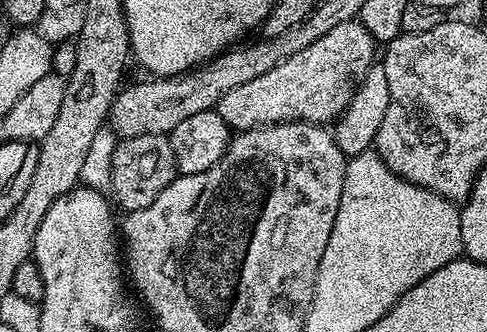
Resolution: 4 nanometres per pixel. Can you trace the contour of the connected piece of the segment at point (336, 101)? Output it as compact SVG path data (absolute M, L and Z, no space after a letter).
M361 23L337 25L326 37L318 37L314 45L306 45L302 53L286 57L282 65L274 65L270 73L262 73L262 77L230 89L214 110L236 133L252 127L268 127L271 123L331 124L348 108L356 86L366 77L377 55L378 44Z

